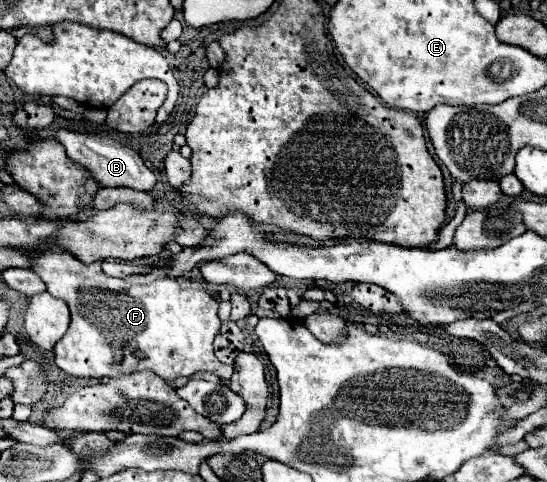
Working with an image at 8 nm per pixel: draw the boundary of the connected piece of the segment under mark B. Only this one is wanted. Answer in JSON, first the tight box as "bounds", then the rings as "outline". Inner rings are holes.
{"bounds":[57,130,155,192],"outline":[[[57,130],[57,140],[65,146],[69,160],[85,168],[101,188],[131,188],[137,192],[151,192],[155,186],[155,174],[145,166],[139,154],[129,146],[121,146],[109,136]]]}

